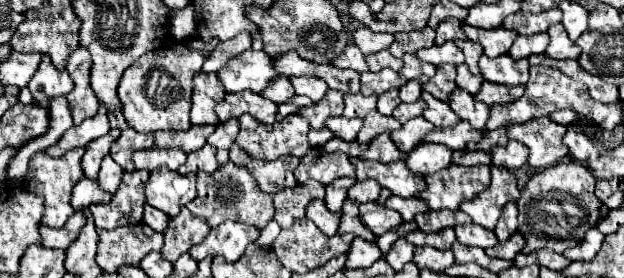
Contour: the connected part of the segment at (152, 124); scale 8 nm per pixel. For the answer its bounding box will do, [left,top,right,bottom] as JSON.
[119,38,219,132]

